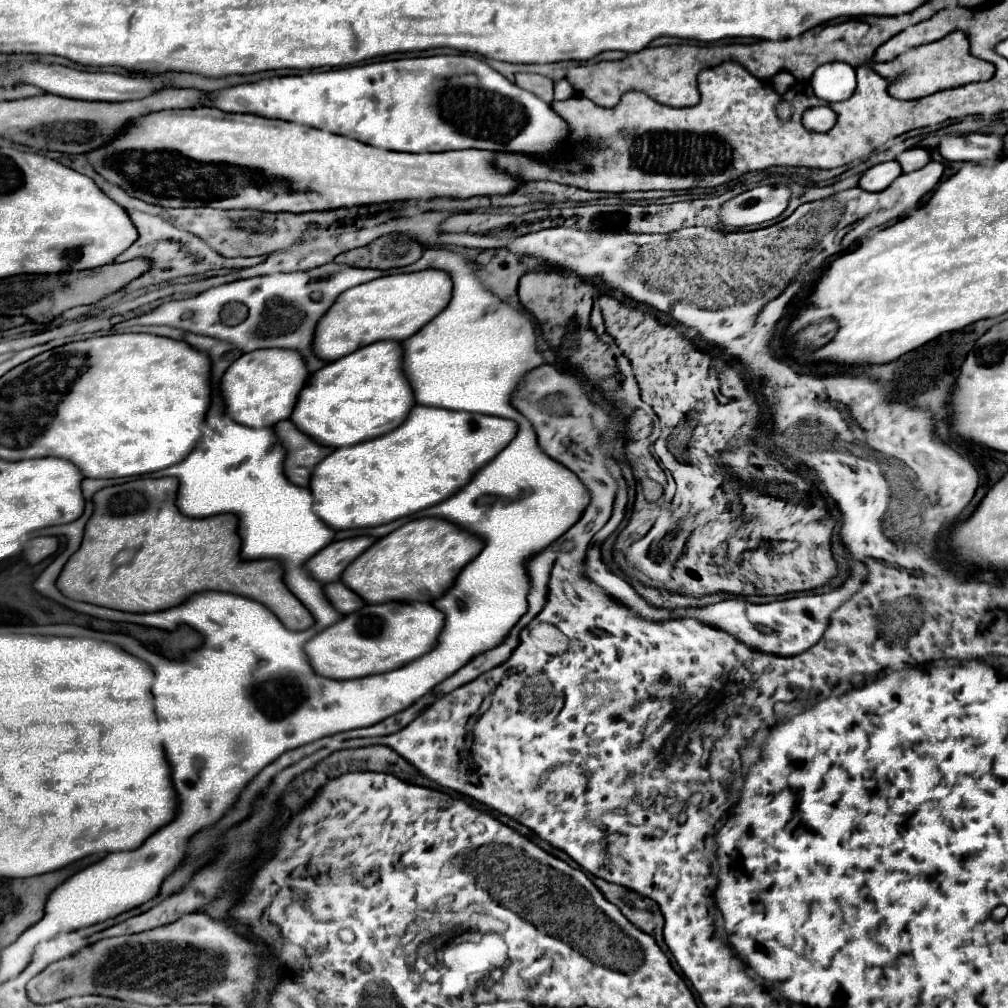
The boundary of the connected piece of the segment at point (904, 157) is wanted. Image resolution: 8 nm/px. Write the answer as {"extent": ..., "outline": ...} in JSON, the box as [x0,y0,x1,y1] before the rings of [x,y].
{"extent":[896,148,932,172],"outline":[[[910,148],[910,150],[902,152],[896,160],[902,164],[904,172],[914,172],[932,160],[932,152],[928,148]]]}

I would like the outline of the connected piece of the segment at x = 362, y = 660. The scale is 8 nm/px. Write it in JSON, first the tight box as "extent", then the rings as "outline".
{"extent":[304,602,444,680],"outline":[[[388,602],[368,604],[362,610],[344,616],[340,622],[328,626],[304,646],[312,668],[318,674],[336,680],[364,678],[368,674],[382,674],[396,670],[432,650],[444,628],[444,614],[428,602]]]}

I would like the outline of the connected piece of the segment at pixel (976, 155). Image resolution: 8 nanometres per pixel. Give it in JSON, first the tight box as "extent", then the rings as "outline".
{"extent":[938,134,1004,164],"outline":[[[966,134],[966,136],[944,136],[938,152],[950,162],[974,162],[988,164],[1000,154],[1004,140],[998,134]]]}

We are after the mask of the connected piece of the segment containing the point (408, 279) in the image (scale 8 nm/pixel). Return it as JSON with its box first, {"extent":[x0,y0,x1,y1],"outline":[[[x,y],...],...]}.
{"extent":[314,270,452,362],"outline":[[[420,270],[376,278],[368,284],[354,286],[342,292],[334,306],[324,314],[316,326],[314,352],[318,358],[332,362],[346,354],[356,352],[378,340],[404,342],[416,330],[426,326],[452,298],[452,278],[444,270]]]}

